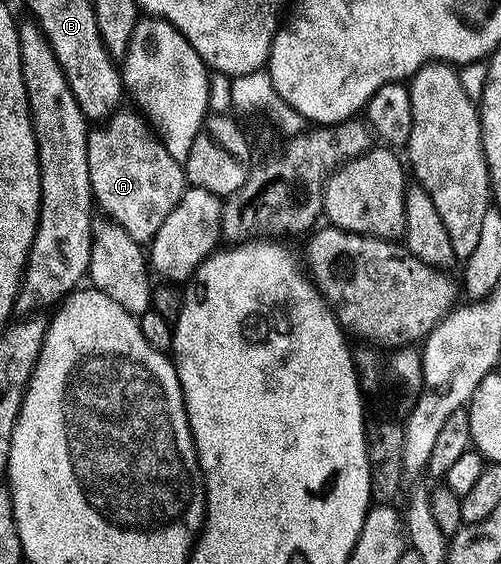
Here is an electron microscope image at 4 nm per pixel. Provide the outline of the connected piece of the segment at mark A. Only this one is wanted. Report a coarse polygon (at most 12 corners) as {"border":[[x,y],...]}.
{"border":[[135,110],[91,128],[95,204],[146,245],[188,188]]}

